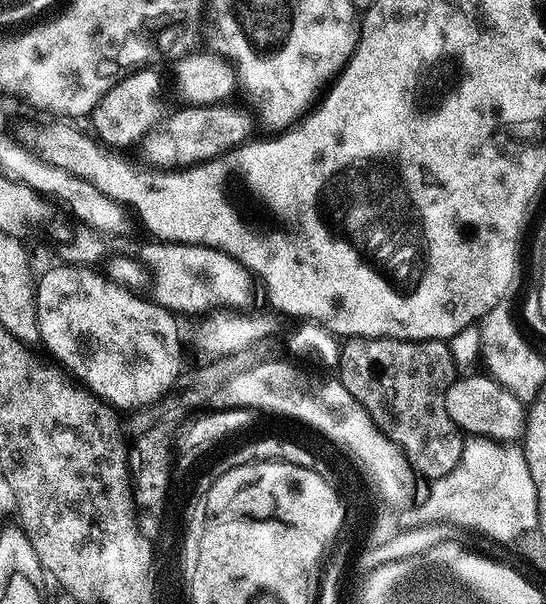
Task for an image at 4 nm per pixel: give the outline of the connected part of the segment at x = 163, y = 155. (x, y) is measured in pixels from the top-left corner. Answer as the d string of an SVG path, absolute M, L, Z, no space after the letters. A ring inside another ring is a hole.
M223 102L208 105L187 105L180 112L171 116L154 133L149 135L145 143L147 159L157 167L187 167L190 164L199 164L202 161L212 160L222 153L247 143L253 137L254 116L244 106L236 106L233 102Z

